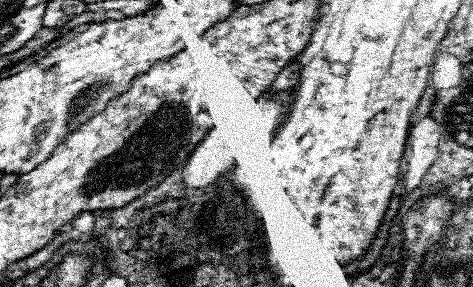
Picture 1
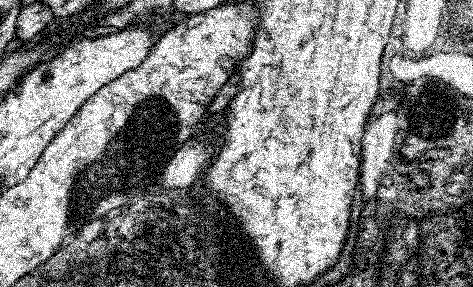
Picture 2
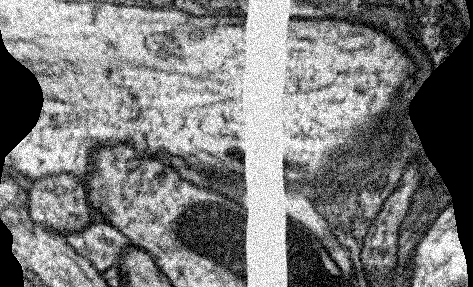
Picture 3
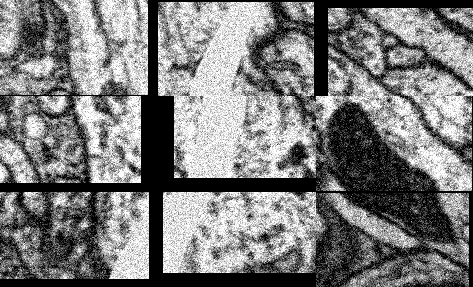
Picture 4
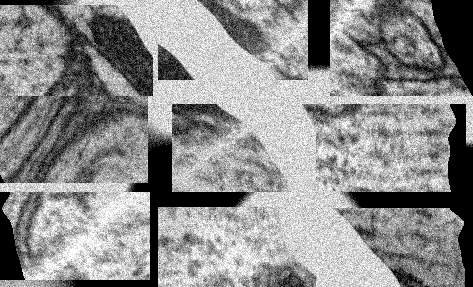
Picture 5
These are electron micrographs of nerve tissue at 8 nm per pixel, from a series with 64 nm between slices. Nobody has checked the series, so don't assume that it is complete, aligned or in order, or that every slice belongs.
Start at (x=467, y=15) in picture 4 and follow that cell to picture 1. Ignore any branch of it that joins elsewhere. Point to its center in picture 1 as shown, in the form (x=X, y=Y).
(x=62, y=9)

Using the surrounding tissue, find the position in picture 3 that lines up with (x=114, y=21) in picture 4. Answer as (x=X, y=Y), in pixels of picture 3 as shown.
(x=79, y=55)

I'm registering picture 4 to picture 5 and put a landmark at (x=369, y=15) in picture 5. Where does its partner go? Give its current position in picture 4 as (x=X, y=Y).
(x=373, y=38)

